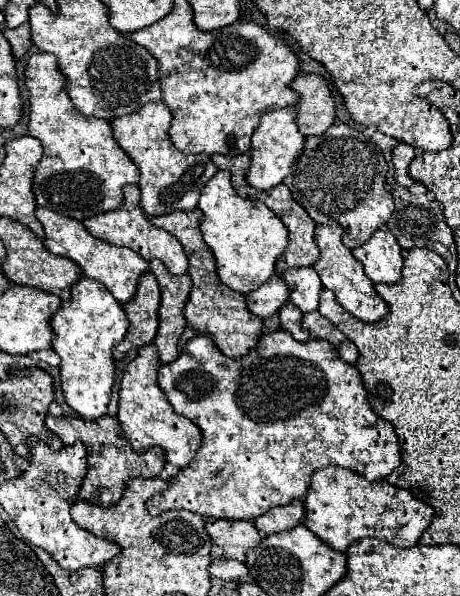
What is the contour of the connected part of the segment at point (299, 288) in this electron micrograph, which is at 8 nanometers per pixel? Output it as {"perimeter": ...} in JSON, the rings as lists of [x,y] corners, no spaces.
{"perimeter":[[[296,267],[284,273],[284,281],[290,289],[290,303],[296,305],[302,313],[310,313],[318,309],[320,293],[324,289],[318,273],[312,267]]]}

